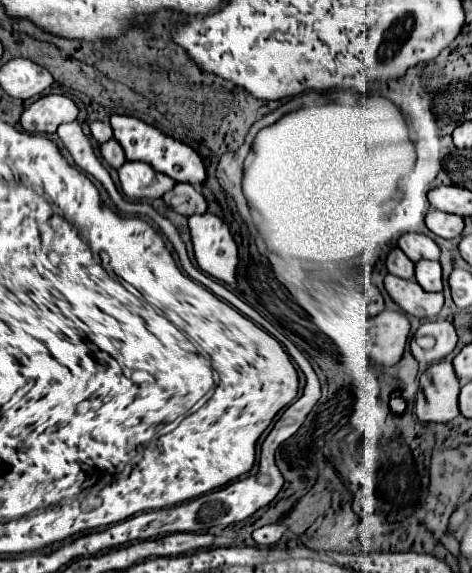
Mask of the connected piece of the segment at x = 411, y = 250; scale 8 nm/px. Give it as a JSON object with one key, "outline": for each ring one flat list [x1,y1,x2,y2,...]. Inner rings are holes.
{"outline":[[403,234,399,238,399,248,407,254,407,258,411,262,419,262,419,260,439,260,439,246,425,234]]}

